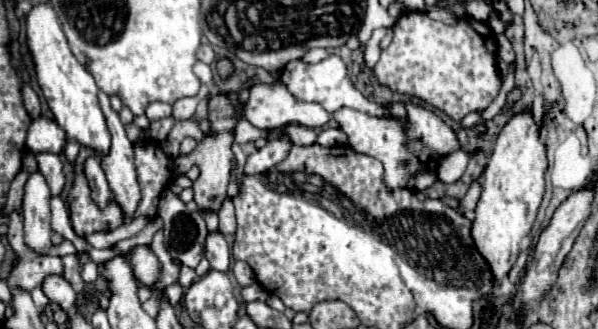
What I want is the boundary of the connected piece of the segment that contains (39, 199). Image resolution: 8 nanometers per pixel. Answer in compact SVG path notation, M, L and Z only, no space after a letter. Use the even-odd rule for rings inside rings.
M41 172L29 174L29 180L25 184L25 194L23 194L25 242L35 252L43 252L43 254L51 254L51 256L73 254L73 248L69 244L67 246L51 246L49 198L51 198L51 190L49 190L43 174Z

